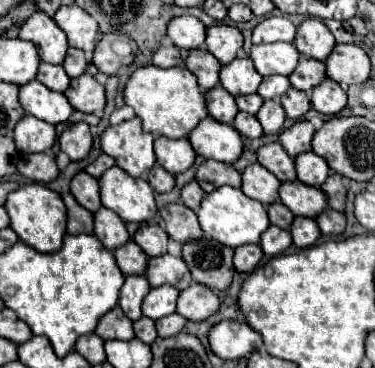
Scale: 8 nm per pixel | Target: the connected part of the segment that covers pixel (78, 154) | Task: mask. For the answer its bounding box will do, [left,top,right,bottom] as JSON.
[60,122,92,160]

